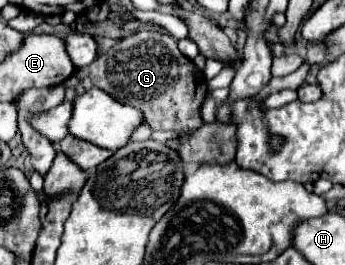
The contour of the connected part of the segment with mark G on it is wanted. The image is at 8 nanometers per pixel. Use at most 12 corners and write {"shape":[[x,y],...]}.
{"shape":[[134,32],[84,68],[152,130],[202,124],[204,76],[166,32]]}

